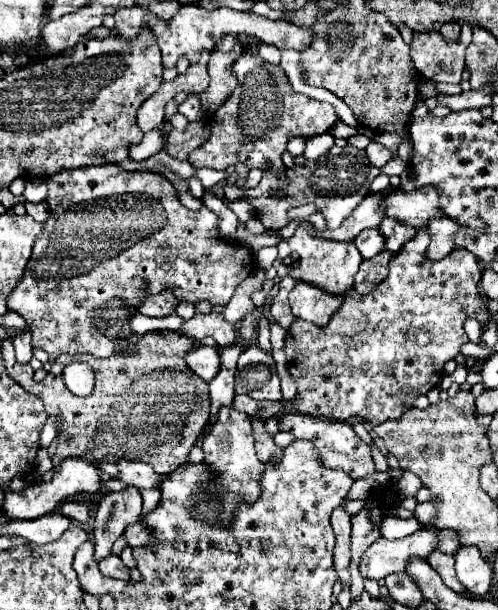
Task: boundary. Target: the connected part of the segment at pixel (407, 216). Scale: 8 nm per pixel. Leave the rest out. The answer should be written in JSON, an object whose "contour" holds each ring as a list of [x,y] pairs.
{"contour":[[[422,187],[410,193],[396,189],[388,195],[386,207],[380,207],[384,217],[392,217],[402,225],[414,227],[416,231],[426,225],[430,217],[442,217],[444,213],[438,207],[438,191],[434,187]]]}

